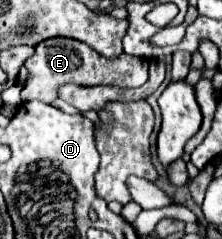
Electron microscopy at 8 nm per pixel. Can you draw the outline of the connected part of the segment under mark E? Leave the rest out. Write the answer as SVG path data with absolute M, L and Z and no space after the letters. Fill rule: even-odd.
M48 38L36 44L34 56L24 62L28 70L26 84L22 88L22 100L42 100L52 104L58 98L58 90L64 84L76 86L118 86L138 88L148 80L148 60L122 54L116 60L108 60L92 50L88 44L72 38Z

